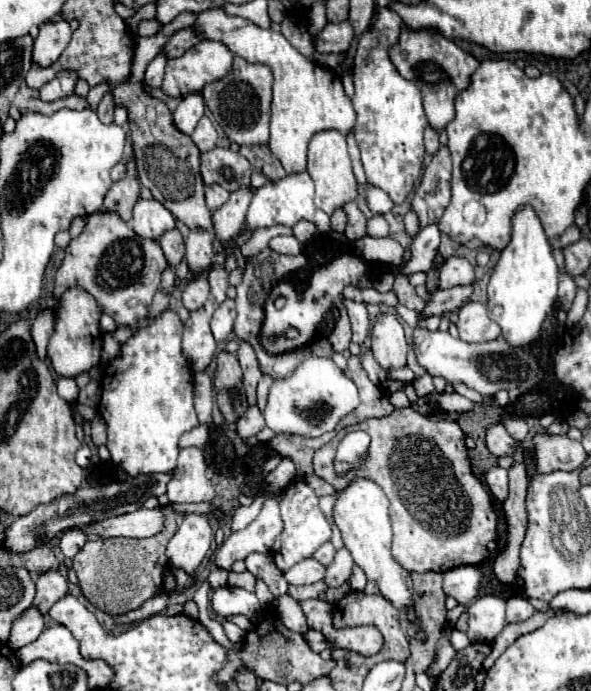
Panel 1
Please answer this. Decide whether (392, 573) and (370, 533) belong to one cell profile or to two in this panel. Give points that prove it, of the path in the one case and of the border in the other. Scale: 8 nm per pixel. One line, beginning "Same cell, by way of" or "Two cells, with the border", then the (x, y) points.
Same cell, by way of (379, 553)

